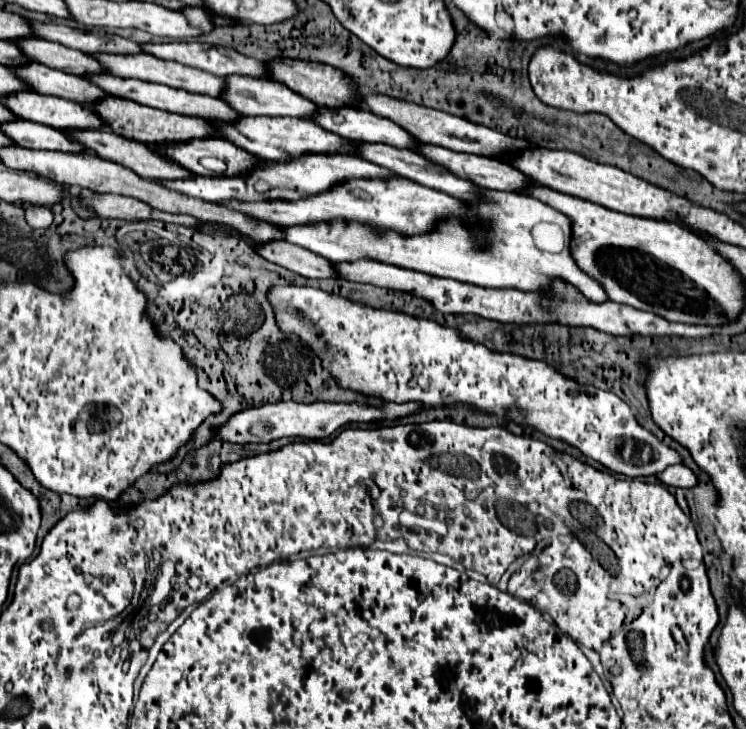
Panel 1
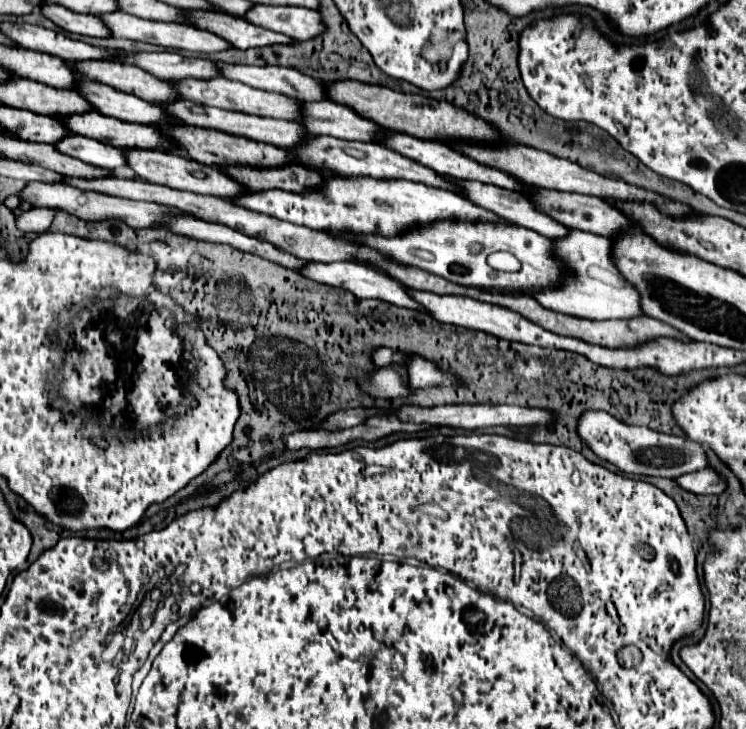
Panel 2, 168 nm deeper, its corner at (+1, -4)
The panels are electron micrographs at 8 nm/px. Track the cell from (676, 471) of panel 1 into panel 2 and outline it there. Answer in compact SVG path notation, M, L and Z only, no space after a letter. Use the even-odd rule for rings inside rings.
M701 469L695 473L685 473L675 479L685 491L695 495L719 495L725 489L725 481L713 469Z

